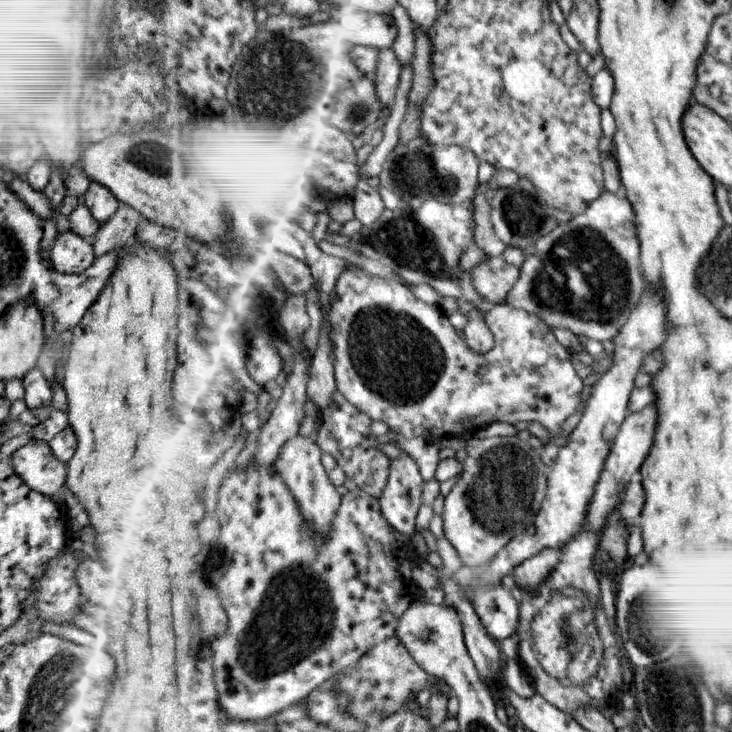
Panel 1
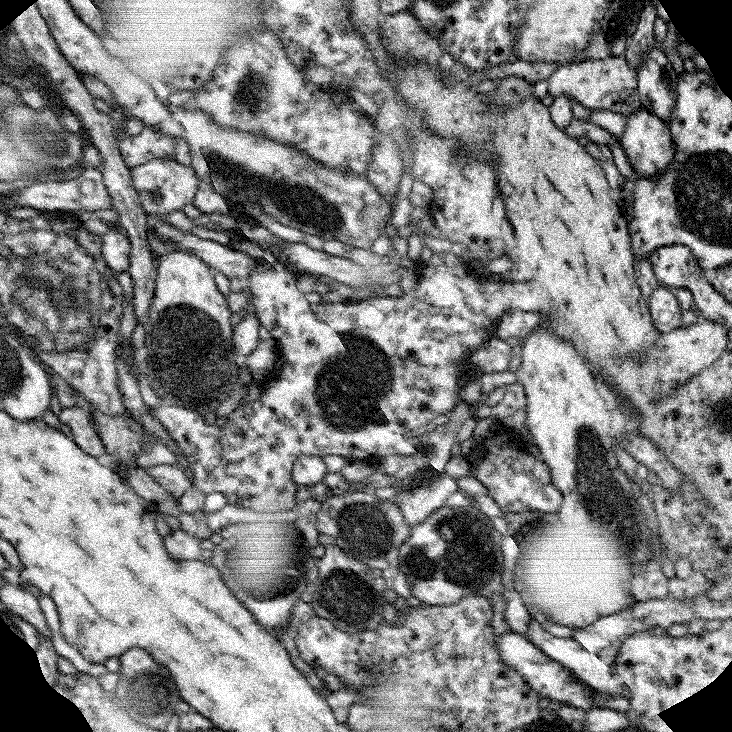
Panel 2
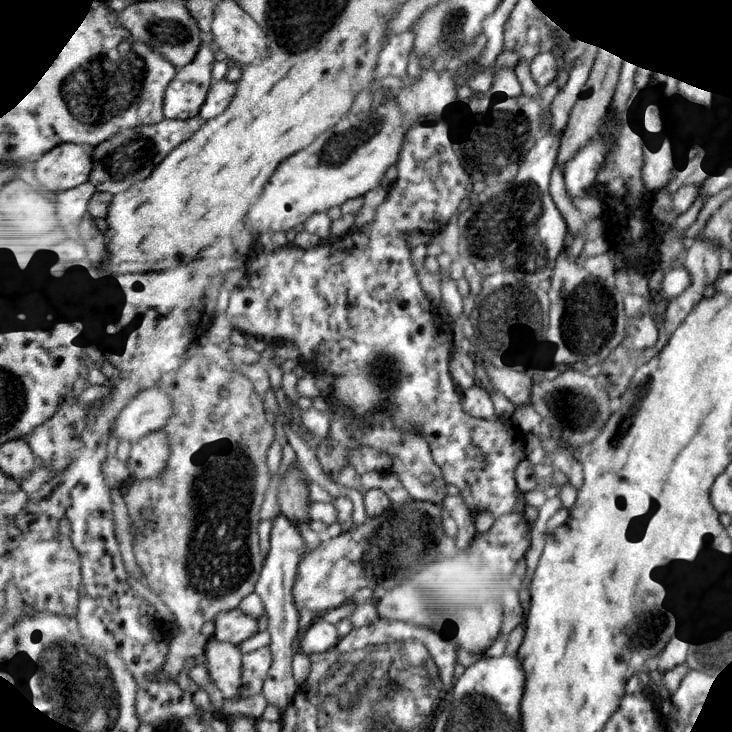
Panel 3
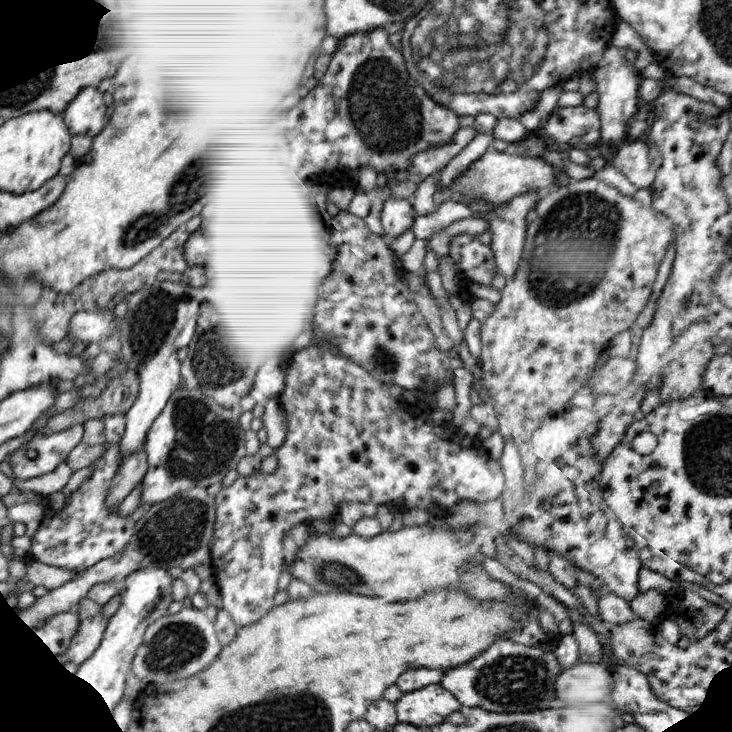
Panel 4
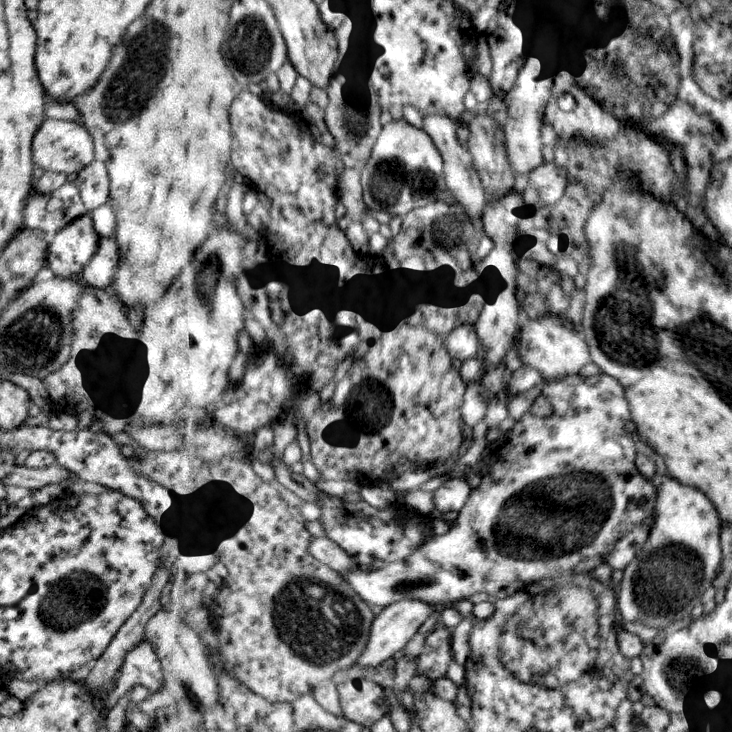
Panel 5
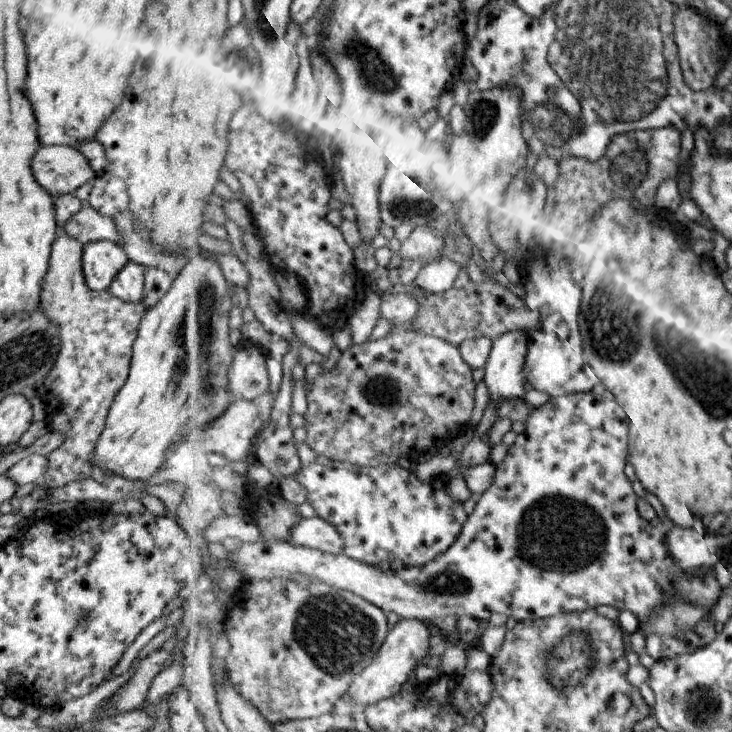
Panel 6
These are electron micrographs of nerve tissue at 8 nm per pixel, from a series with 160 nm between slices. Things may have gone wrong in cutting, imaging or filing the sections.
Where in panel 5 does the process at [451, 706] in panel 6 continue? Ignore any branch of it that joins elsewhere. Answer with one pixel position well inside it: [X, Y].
[362, 700]

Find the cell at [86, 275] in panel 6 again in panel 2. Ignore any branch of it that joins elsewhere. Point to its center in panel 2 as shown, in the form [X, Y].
[674, 265]

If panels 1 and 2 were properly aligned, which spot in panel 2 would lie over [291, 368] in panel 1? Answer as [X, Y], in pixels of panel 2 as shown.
[415, 286]

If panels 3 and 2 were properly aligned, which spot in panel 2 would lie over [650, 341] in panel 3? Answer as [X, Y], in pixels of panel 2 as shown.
[311, 653]

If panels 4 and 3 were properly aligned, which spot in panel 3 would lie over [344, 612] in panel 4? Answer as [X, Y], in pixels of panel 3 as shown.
[301, 135]

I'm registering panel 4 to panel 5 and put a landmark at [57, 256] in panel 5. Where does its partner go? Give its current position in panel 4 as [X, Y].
[446, 708]

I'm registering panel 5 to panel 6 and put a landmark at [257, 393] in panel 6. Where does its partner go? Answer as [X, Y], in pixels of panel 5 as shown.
[254, 410]

